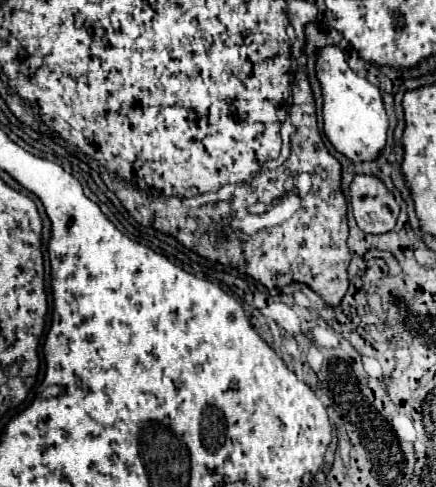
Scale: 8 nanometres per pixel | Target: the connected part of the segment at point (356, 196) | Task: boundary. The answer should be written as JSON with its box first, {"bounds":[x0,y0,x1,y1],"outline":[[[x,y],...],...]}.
{"bounds":[349,174,399,234],"outline":[[[357,174],[349,184],[349,194],[357,226],[363,232],[383,234],[395,228],[399,204],[379,178]]]}

